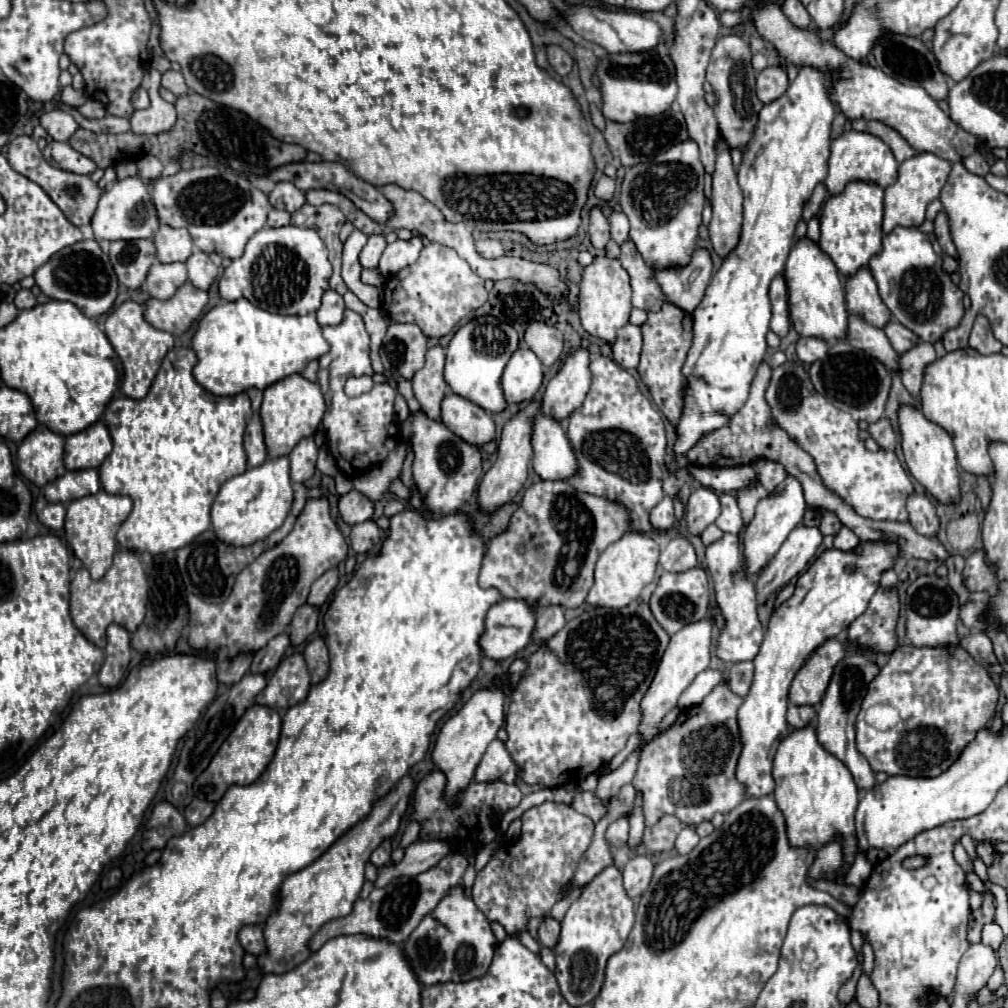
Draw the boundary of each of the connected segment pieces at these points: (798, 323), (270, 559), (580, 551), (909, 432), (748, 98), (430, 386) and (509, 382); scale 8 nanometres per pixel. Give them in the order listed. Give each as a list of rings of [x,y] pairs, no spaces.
[[[803,237],[795,241],[783,271],[787,291],[789,291],[789,317],[793,321],[795,331],[801,337],[819,337],[819,339],[843,339],[847,333],[847,307],[841,275],[831,261],[831,257],[821,251],[821,247]]]
[[[325,495],[307,499],[293,531],[237,575],[233,593],[225,599],[225,603],[209,605],[197,595],[189,595],[189,643],[195,649],[207,651],[227,647],[229,657],[259,651],[269,643],[269,639],[289,627],[297,607],[307,601],[311,583],[327,569],[339,565],[345,557],[347,543],[331,519],[329,499]]]
[[[567,481],[533,483],[525,491],[519,509],[511,517],[509,529],[487,543],[479,585],[497,587],[503,597],[525,597],[539,607],[557,603],[575,609],[585,601],[593,585],[593,569],[599,555],[607,549],[607,545],[621,539],[627,531],[631,531],[631,517],[623,505],[589,493],[579,493]]]
[[[901,405],[897,411],[897,417],[899,417],[901,449],[903,449],[903,457],[905,457],[909,473],[937,501],[941,501],[941,503],[959,501],[959,465],[957,465],[957,455],[955,455],[951,435],[941,425],[929,421],[913,405]]]
[[[725,35],[719,37],[711,55],[711,63],[707,67],[707,83],[711,83],[715,93],[715,117],[719,123],[719,131],[723,139],[731,147],[745,147],[751,139],[751,133],[757,123],[757,115],[763,103],[755,95],[755,71],[751,67],[751,47],[749,39],[741,35]]]
[[[433,345],[425,355],[425,367],[413,375],[413,393],[421,405],[421,409],[431,417],[439,419],[441,413],[441,399],[449,391],[443,379],[443,365],[445,365],[445,349],[441,345]]]
[[[517,349],[501,375],[501,389],[507,403],[533,401],[543,381],[543,365],[531,349]]]

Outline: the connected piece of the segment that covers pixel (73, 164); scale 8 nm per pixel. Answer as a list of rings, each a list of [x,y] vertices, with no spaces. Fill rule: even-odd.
[[[59,141],[47,143],[47,147],[43,149],[43,157],[53,167],[59,167],[59,169],[71,171],[71,173],[79,173],[79,175],[91,175],[97,169],[91,159],[77,153],[69,143],[59,143]]]

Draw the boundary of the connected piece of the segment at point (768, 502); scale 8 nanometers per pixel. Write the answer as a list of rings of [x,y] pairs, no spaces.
[[[787,475],[785,481],[773,493],[769,493],[757,503],[757,513],[745,529],[745,567],[749,573],[757,573],[779,551],[787,535],[803,521],[805,507],[807,503],[803,497],[803,487],[793,475]]]

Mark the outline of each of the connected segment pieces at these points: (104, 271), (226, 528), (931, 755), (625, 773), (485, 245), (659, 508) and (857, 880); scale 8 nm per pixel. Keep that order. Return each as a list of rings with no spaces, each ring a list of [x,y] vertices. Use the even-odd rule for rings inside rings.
[[[95,239],[77,241],[75,245],[69,245],[57,251],[57,255],[49,259],[49,263],[43,263],[41,267],[37,267],[33,277],[43,295],[57,301],[69,301],[89,317],[99,317],[107,313],[113,307],[113,301],[117,297],[117,277],[109,263],[109,255],[101,251]]]
[[[275,457],[267,459],[261,467],[247,469],[245,473],[225,481],[211,505],[211,525],[215,535],[227,545],[251,545],[269,537],[281,527],[287,513],[291,511],[293,489],[289,479],[289,459]]]
[[[899,645],[885,667],[881,667],[881,671],[875,675],[875,679],[869,683],[867,695],[861,703],[861,711],[857,715],[857,723],[855,723],[855,743],[857,743],[857,751],[869,761],[869,765],[873,767],[873,771],[885,771],[887,775],[907,775],[907,777],[935,777],[939,773],[943,773],[965,749],[965,745],[969,741],[975,739],[979,729],[985,729],[989,719],[995,715],[997,711],[997,699],[999,699],[999,689],[995,687],[991,675],[975,663],[975,659],[959,645],[947,645],[947,647],[913,647],[913,645]]]
[[[639,747],[637,751],[633,751],[617,769],[613,769],[613,771],[601,775],[595,795],[601,797],[601,799],[609,799],[609,797],[613,797],[623,785],[631,783],[635,771],[637,771],[637,763],[639,763],[641,751],[643,751],[643,747]]]
[[[479,239],[477,241],[477,251],[483,257],[501,257],[501,255],[505,255],[505,249],[497,239]]]
[[[663,497],[663,501],[659,501],[653,511],[651,511],[651,523],[657,529],[669,529],[675,523],[675,515],[673,515],[673,501],[671,497]]]
[[[859,855],[855,859],[855,863],[849,867],[849,871],[845,875],[845,883],[849,883],[849,885],[863,885],[869,875],[871,875],[871,865],[867,863],[865,855]]]

